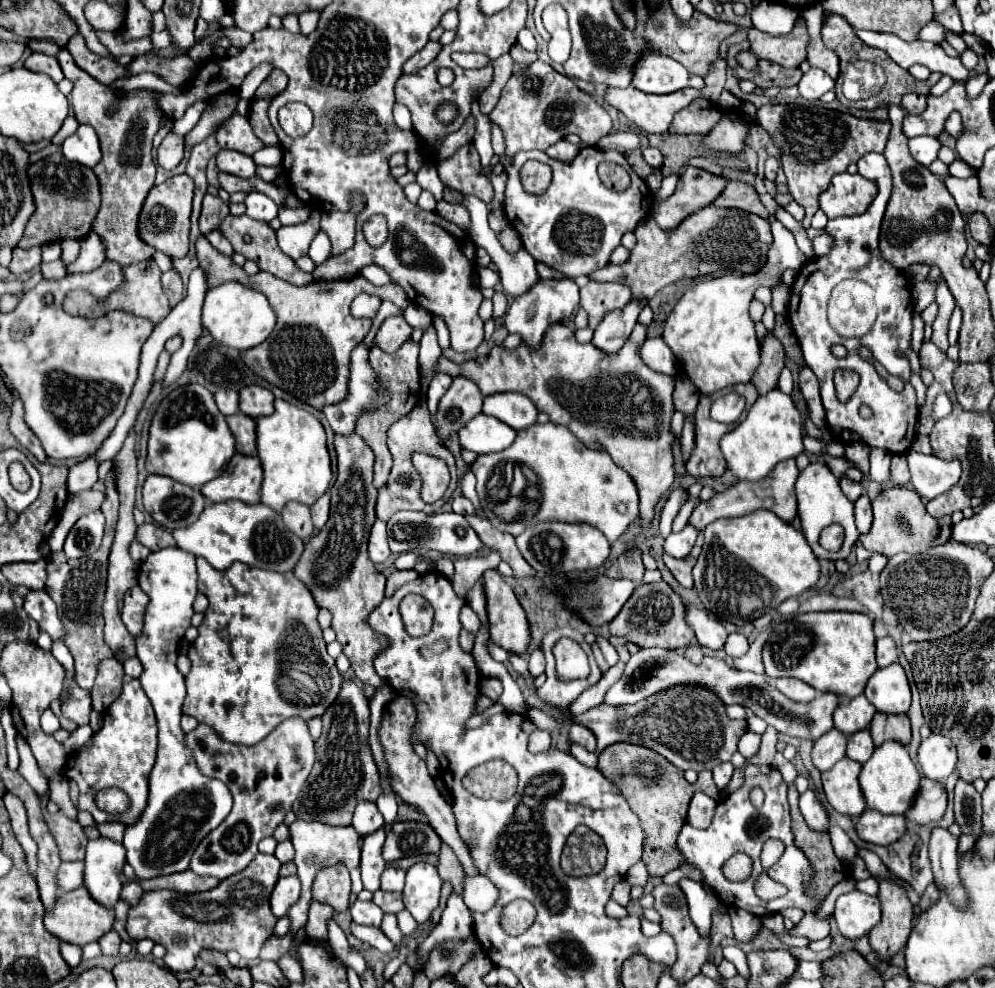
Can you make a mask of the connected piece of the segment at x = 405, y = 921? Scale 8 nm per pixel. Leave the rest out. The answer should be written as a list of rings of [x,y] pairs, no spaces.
[[[402,910],[402,912],[398,914],[398,926],[400,926],[400,930],[408,936],[408,934],[412,934],[412,932],[418,928],[418,922],[408,914],[408,910]]]

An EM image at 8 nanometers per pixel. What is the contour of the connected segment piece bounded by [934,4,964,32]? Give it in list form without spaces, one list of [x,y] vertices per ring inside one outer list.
[[[952,4],[952,6],[948,6],[942,14],[936,14],[934,12],[934,20],[940,24],[940,26],[944,26],[946,30],[954,30],[954,32],[962,32],[964,28],[962,28],[962,20],[960,20],[960,14],[958,14],[958,8]]]

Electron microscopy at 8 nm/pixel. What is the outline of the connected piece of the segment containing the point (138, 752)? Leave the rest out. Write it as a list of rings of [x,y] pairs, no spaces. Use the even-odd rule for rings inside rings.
[[[132,680],[124,684],[124,692],[120,694],[118,700],[104,712],[104,726],[94,734],[94,746],[86,752],[76,752],[74,758],[70,756],[64,768],[64,776],[70,780],[76,780],[82,794],[80,794],[80,810],[88,810],[96,822],[120,822],[124,826],[132,826],[138,822],[142,810],[146,808],[148,802],[148,778],[150,770],[156,762],[156,716],[152,710],[152,704],[142,690],[138,680]],[[108,786],[118,786],[130,796],[130,810],[124,814],[100,814],[94,796],[98,790],[108,788]]]

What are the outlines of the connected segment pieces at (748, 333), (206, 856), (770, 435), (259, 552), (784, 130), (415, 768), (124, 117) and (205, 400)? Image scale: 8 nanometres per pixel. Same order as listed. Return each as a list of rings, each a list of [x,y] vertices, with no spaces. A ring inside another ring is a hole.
[[[780,222],[772,224],[772,236],[774,242],[764,268],[748,276],[726,274],[688,288],[666,318],[662,340],[670,346],[682,372],[692,380],[700,394],[712,394],[726,386],[750,382],[760,366],[760,346],[756,340],[754,322],[748,314],[752,294],[758,286],[778,284],[778,276],[782,276],[784,270],[791,268],[800,271],[806,264],[806,256],[798,250],[794,236]]]
[[[302,718],[284,720],[276,726],[276,730],[272,730],[270,736],[254,746],[230,744],[218,738],[218,734],[212,732],[212,726],[206,724],[198,724],[190,734],[186,734],[186,742],[194,752],[200,772],[222,780],[234,796],[232,812],[200,842],[190,862],[190,870],[196,874],[224,880],[244,870],[258,854],[258,842],[272,836],[274,828],[282,824],[316,760],[314,742]],[[252,836],[254,844],[250,842]]]
[[[774,388],[768,394],[762,394],[752,404],[744,422],[740,422],[732,432],[722,436],[720,448],[728,462],[728,470],[738,480],[762,480],[764,476],[770,474],[770,470],[774,470],[778,462],[796,458],[798,454],[804,452],[802,438],[804,438],[804,420],[794,404],[794,398]]]
[[[240,500],[208,504],[198,522],[188,528],[178,528],[172,534],[182,550],[206,558],[216,570],[226,570],[238,560],[264,570],[290,572],[304,550],[304,540],[284,526],[276,510],[270,510],[270,506],[264,504],[248,506]]]
[[[766,104],[756,112],[758,124],[764,126],[782,150],[782,170],[788,178],[792,198],[806,210],[804,228],[810,228],[810,220],[816,214],[818,196],[830,184],[832,176],[846,172],[848,164],[858,162],[868,152],[884,152],[890,138],[888,120],[856,118],[822,106],[798,106],[798,104]]]
[[[396,696],[394,700],[390,700],[386,704],[384,718],[382,718],[382,728],[380,728],[380,740],[382,740],[384,752],[386,752],[386,760],[388,760],[388,766],[390,766],[390,778],[392,778],[394,792],[402,800],[406,800],[406,802],[410,802],[410,804],[414,804],[414,806],[418,806],[418,808],[424,810],[424,814],[428,816],[428,822],[434,826],[436,834],[442,838],[442,842],[446,842],[454,850],[454,854],[462,862],[464,872],[468,876],[476,876],[478,874],[478,868],[474,866],[474,860],[470,858],[470,848],[466,846],[466,842],[458,834],[458,826],[456,826],[452,808],[440,796],[440,792],[436,790],[434,780],[430,778],[430,774],[426,770],[426,762],[412,748],[410,736],[412,736],[414,722],[416,722],[416,710],[414,710],[414,702],[410,698]]]
[[[64,48],[58,54],[58,62],[64,70],[64,76],[74,82],[74,90],[70,94],[72,110],[78,124],[90,124],[102,146],[102,160],[94,166],[94,172],[100,180],[102,206],[96,214],[92,232],[102,238],[106,244],[106,260],[126,264],[138,264],[150,260],[156,252],[146,242],[138,238],[138,214],[142,210],[142,202],[146,200],[150,188],[156,178],[156,164],[152,158],[152,140],[158,132],[158,124],[162,118],[162,110],[158,106],[158,94],[154,90],[140,90],[134,96],[118,98],[118,110],[114,114],[106,114],[108,106],[116,102],[112,90],[98,80],[90,78],[74,60],[72,54]]]
[[[190,384],[188,398],[188,386],[180,386],[174,388],[156,408],[150,426],[146,470],[200,488],[224,472],[224,466],[230,462],[234,452],[234,434],[230,434],[226,416],[218,410],[212,392],[204,386]]]

